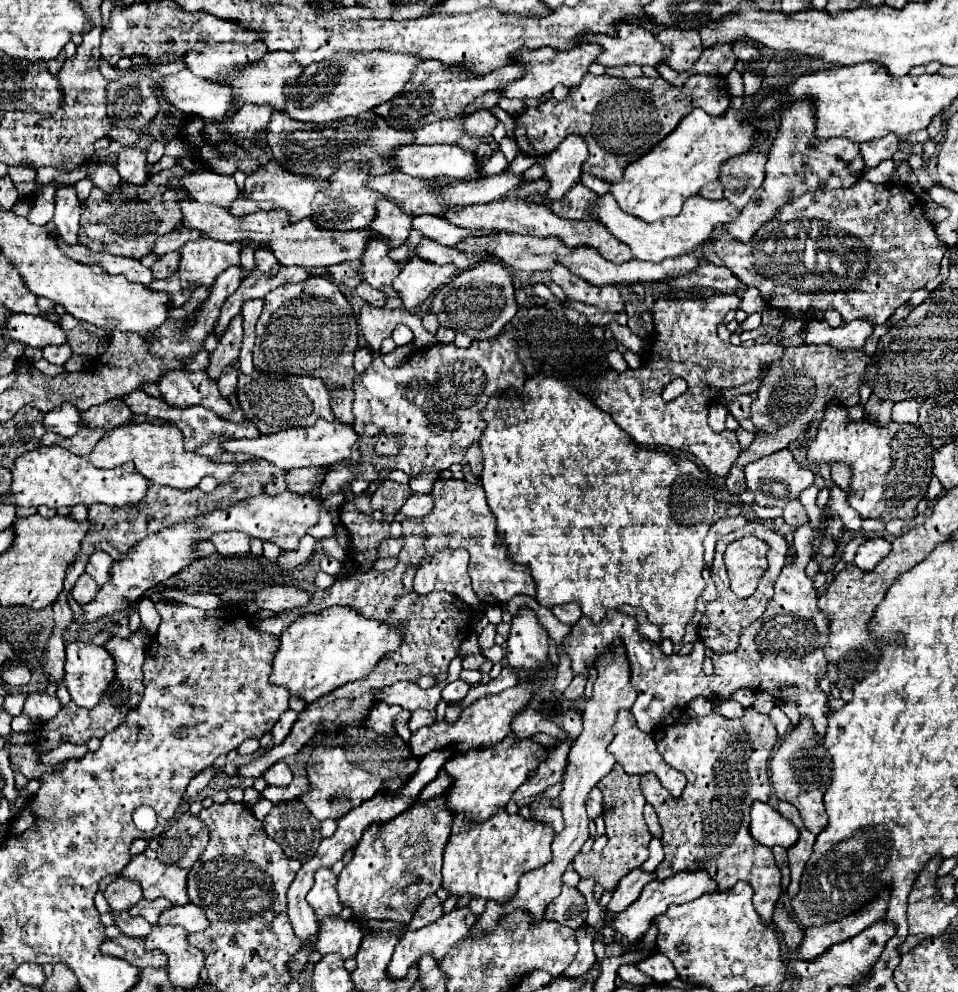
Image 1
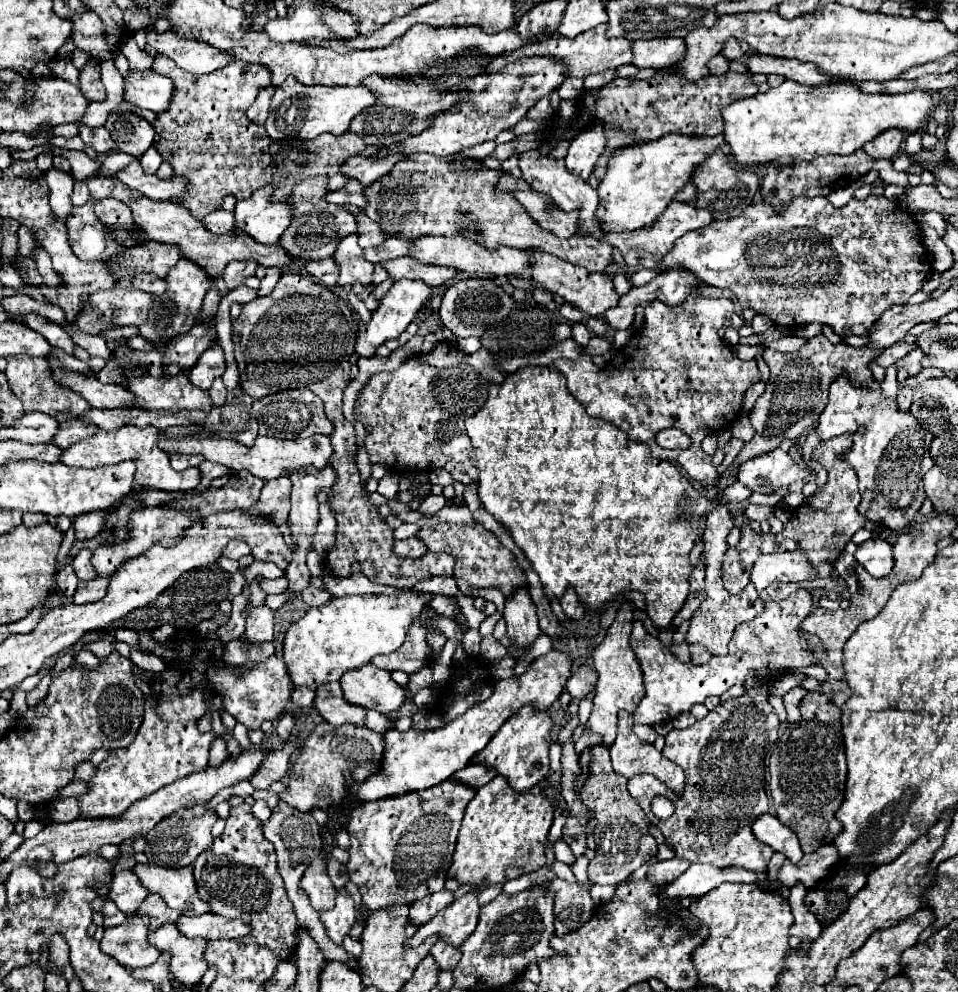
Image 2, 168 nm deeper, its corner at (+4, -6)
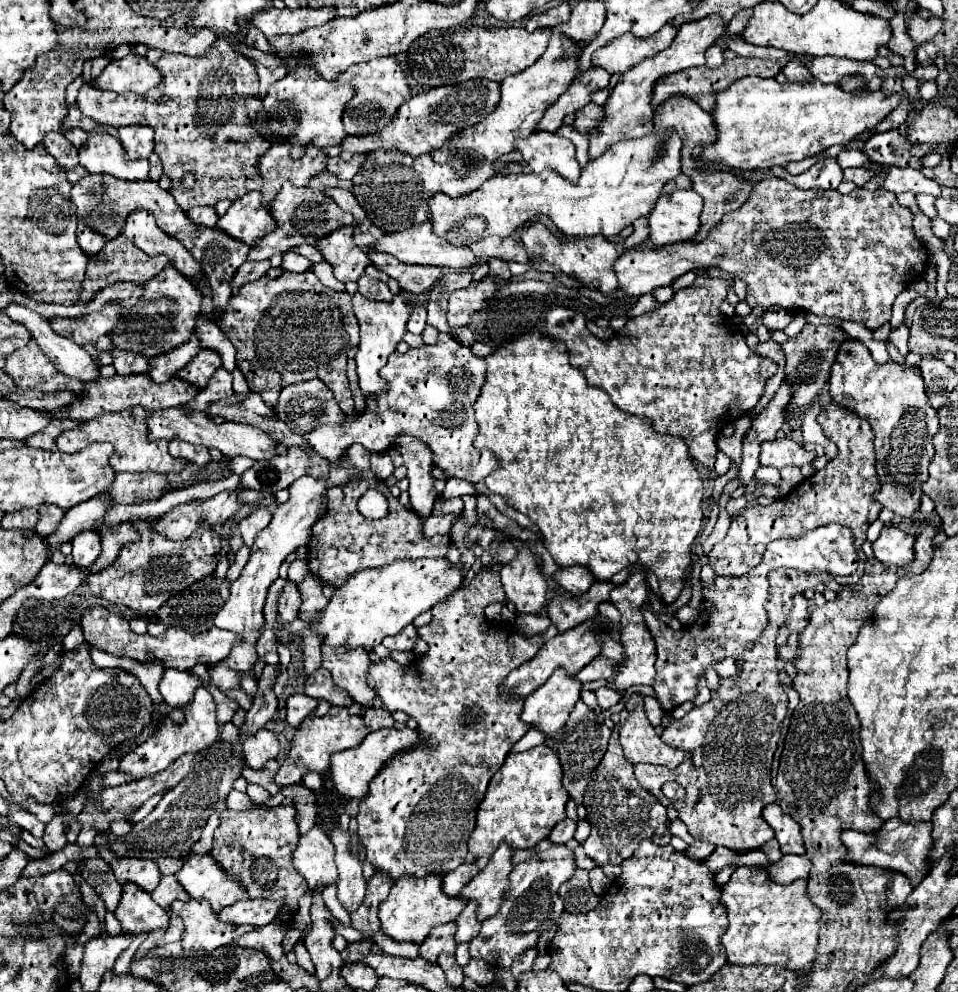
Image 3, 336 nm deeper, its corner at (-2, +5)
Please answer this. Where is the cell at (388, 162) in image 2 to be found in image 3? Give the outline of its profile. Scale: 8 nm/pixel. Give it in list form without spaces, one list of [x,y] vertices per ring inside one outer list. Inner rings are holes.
[[[354,155],[350,161],[342,161],[340,157],[326,161],[326,171],[334,173],[338,179],[352,179],[356,171],[360,171],[360,163],[364,163],[364,155]]]

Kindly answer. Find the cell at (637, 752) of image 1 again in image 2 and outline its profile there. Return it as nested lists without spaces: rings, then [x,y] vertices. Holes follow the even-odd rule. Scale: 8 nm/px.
[[[620,712],[618,714],[618,736],[614,740],[614,746],[610,748],[610,758],[612,758],[612,766],[618,774],[626,776],[626,778],[632,778],[636,774],[652,774],[656,776],[660,782],[664,782],[670,790],[674,790],[676,796],[682,796],[684,792],[684,772],[680,766],[676,766],[674,762],[670,762],[668,758],[664,758],[652,744],[640,740],[634,730],[632,730],[634,722],[632,722],[632,716],[628,712]]]

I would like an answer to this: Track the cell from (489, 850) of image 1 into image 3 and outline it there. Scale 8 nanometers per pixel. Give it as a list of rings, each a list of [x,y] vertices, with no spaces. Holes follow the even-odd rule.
[[[538,745],[522,753],[510,753],[490,779],[476,815],[476,829],[468,839],[468,851],[476,857],[492,855],[500,843],[508,843],[514,849],[534,849],[534,845],[546,839],[552,827],[566,817],[568,799],[570,795],[562,785],[560,761],[554,749]]]

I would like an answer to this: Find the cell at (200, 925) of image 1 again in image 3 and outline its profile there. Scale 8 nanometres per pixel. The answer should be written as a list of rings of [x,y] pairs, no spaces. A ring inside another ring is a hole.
[[[248,899],[234,903],[220,911],[220,917],[230,923],[238,925],[256,925],[264,927],[270,921],[276,919],[280,909],[284,907],[284,901],[270,901],[270,899]]]

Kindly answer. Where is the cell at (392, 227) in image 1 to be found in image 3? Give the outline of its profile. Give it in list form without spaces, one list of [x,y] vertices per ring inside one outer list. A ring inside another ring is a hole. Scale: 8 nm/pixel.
[[[338,187],[336,189],[324,189],[324,195],[328,195],[342,211],[352,213],[358,227],[362,227],[364,231],[368,231],[368,227],[372,227],[372,221],[364,215],[364,209],[356,203],[356,197],[348,189],[338,189]]]

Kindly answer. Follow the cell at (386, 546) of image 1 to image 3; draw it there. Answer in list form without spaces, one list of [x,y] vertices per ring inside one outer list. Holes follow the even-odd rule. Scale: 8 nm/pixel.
[[[430,515],[430,517],[426,519],[426,523],[424,523],[424,533],[426,533],[426,535],[436,535],[436,533],[448,535],[458,517],[460,517],[460,515],[442,515],[442,517]]]

